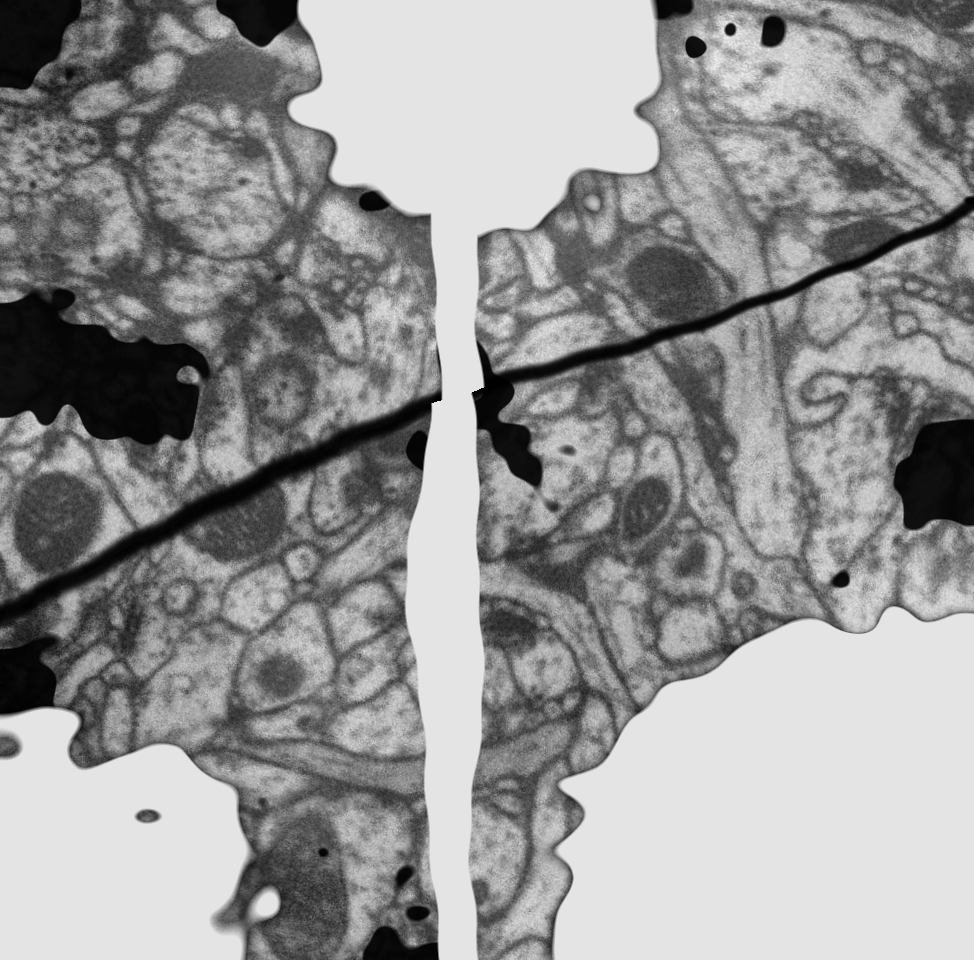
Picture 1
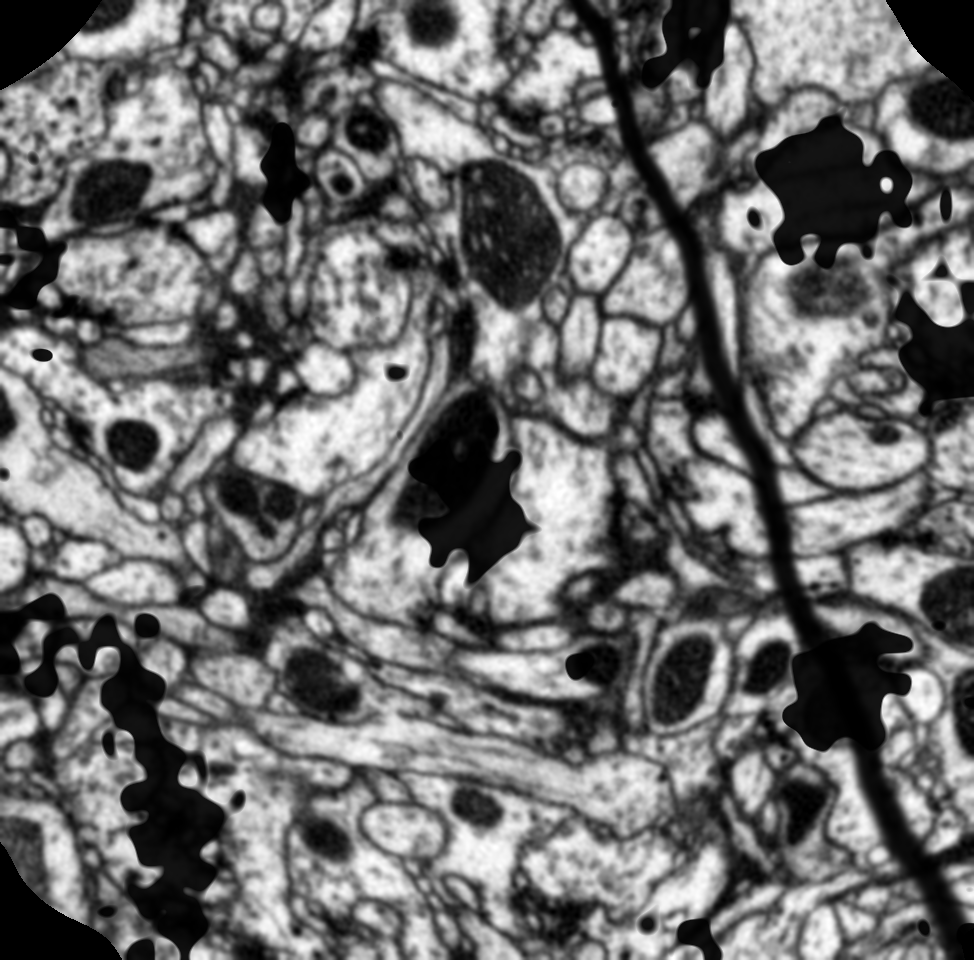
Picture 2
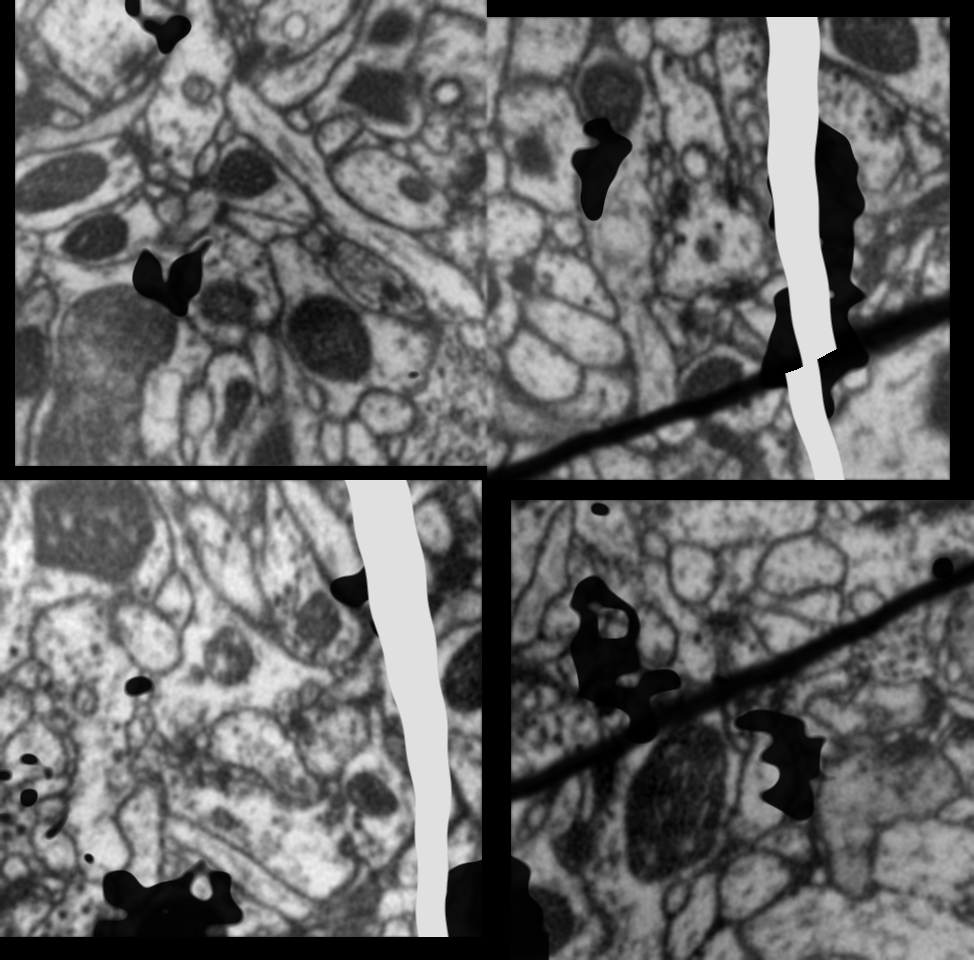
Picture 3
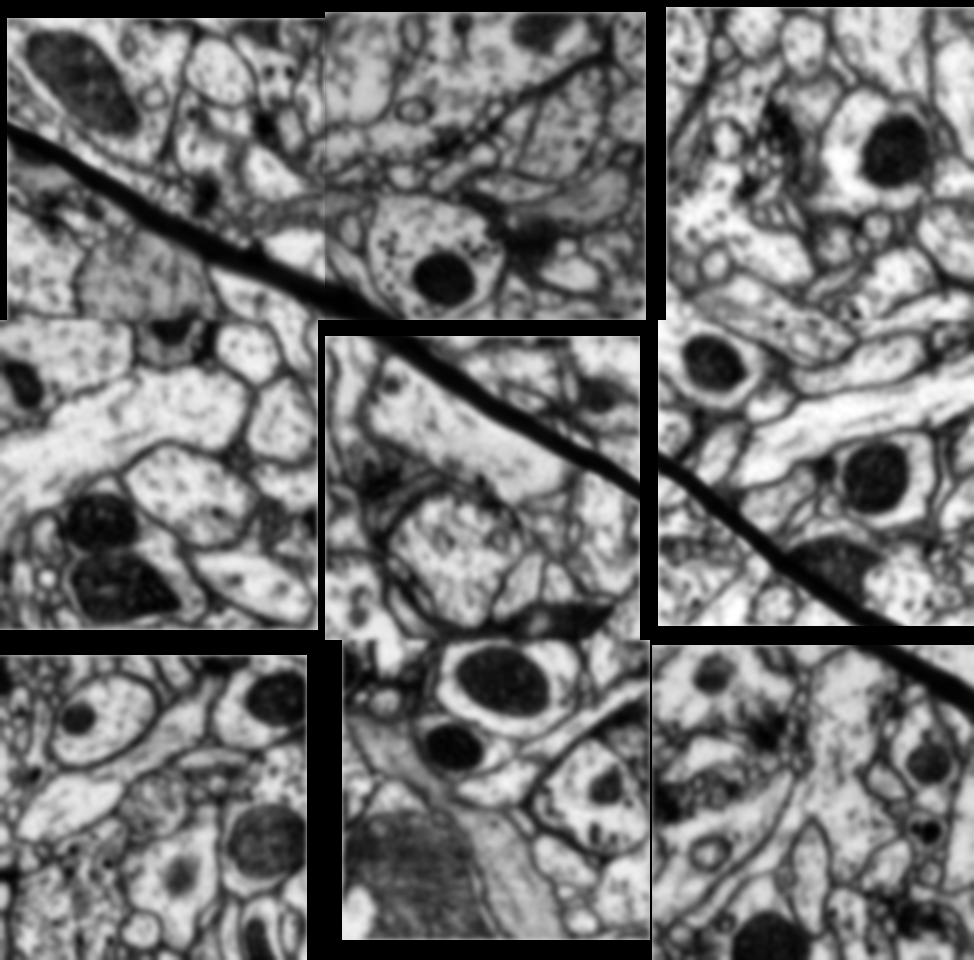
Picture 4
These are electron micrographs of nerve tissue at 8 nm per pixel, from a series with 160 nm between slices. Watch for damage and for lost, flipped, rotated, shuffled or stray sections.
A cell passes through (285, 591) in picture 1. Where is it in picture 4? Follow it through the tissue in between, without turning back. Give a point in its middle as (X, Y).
(253, 351)

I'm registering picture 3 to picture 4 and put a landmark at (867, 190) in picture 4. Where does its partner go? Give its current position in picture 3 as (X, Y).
(571, 196)

